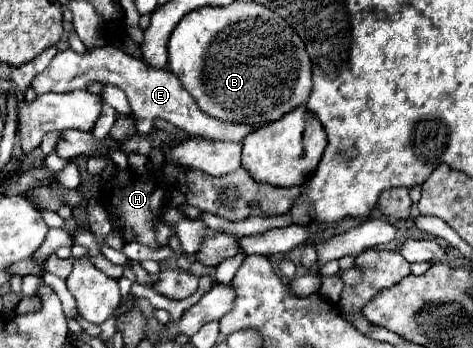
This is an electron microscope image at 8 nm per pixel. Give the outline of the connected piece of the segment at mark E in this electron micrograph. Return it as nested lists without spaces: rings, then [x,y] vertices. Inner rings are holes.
[[[111,45],[87,49],[83,55],[77,55],[71,49],[59,51],[53,57],[53,61],[49,63],[49,67],[31,81],[31,89],[37,95],[49,93],[49,91],[71,93],[71,91],[79,91],[79,89],[89,89],[91,83],[113,85],[113,87],[119,87],[127,95],[131,111],[137,119],[135,121],[137,131],[142,135],[151,133],[155,117],[161,117],[161,119],[173,123],[175,127],[183,129],[191,137],[205,137],[205,139],[213,139],[213,141],[241,143],[249,133],[259,129],[259,125],[227,123],[227,121],[221,121],[221,119],[215,119],[215,117],[203,113],[199,109],[199,105],[195,103],[195,99],[183,89],[183,85],[179,83],[179,79],[173,73],[149,67],[145,61],[135,59],[135,57],[127,55],[125,51],[111,47]]]

